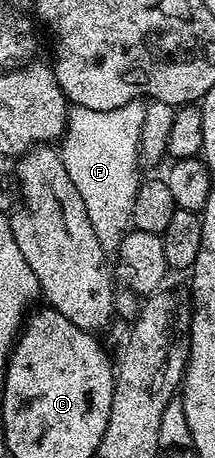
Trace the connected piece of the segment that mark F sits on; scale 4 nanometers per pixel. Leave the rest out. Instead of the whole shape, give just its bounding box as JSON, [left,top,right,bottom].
[59,99,147,253]

